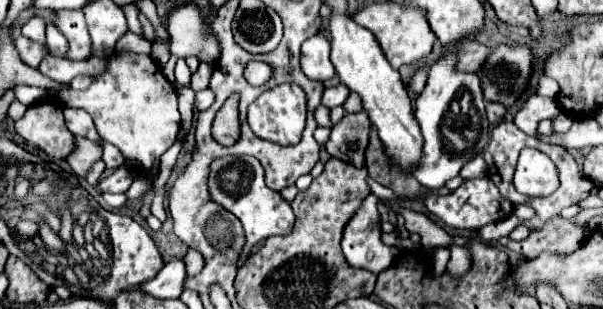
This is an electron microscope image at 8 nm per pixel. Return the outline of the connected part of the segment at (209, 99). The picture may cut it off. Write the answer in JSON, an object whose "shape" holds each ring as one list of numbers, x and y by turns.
{"shape":[[208,88,195,93,195,102,199,101,197,108,200,112,208,109,215,100,213,92]]}

